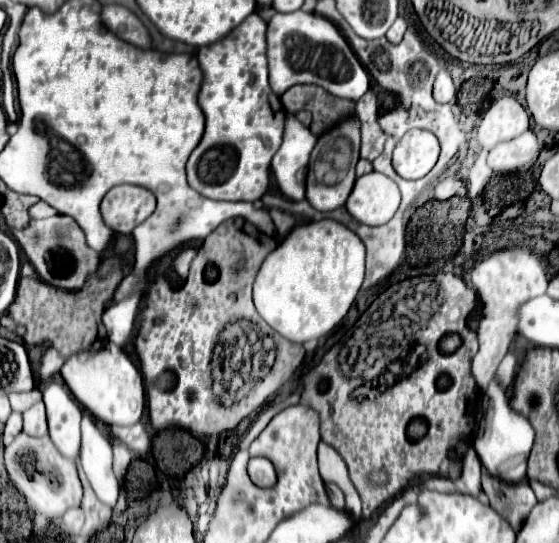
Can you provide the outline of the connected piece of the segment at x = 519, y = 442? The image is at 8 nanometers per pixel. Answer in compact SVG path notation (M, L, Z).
M493 380L493 384L487 388L483 396L483 418L473 442L473 448L477 456L481 458L482 466L487 468L489 474L497 476L499 480L507 482L521 482L525 478L527 470L527 458L533 446L533 428L529 420L509 406L509 398L505 388Z

